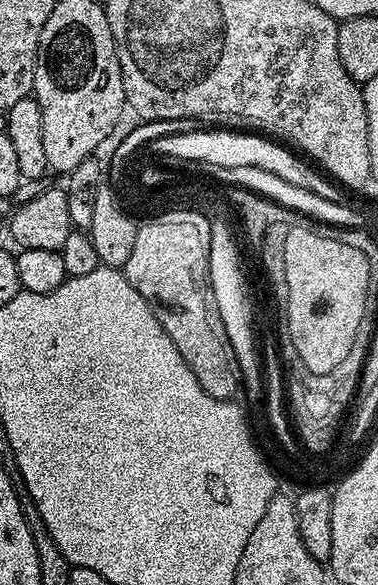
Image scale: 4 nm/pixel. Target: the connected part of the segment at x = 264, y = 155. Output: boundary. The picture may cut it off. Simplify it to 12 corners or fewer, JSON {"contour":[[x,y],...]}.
{"contour":[[202,129],[149,147],[187,165],[269,169],[337,202],[338,186],[266,135]]}

